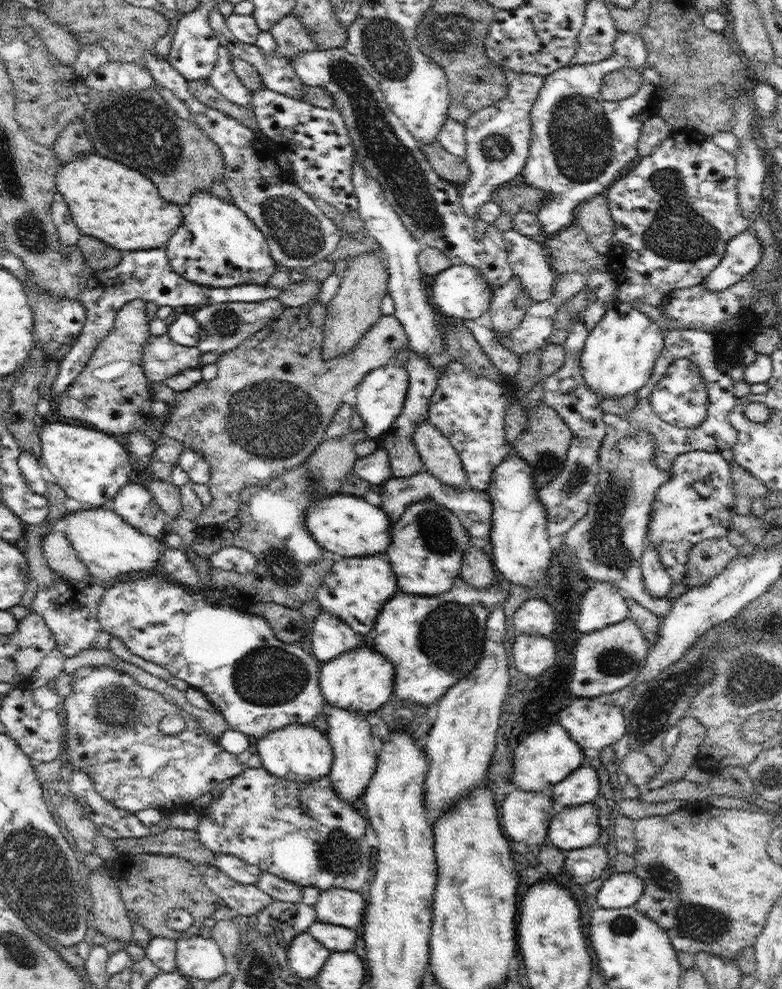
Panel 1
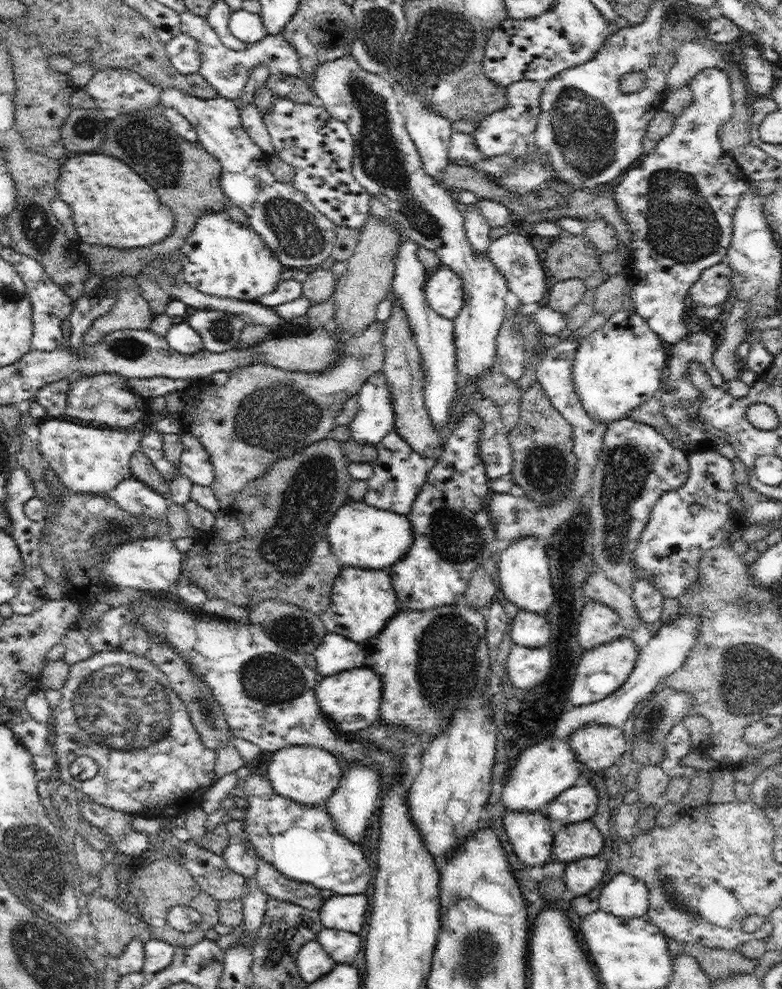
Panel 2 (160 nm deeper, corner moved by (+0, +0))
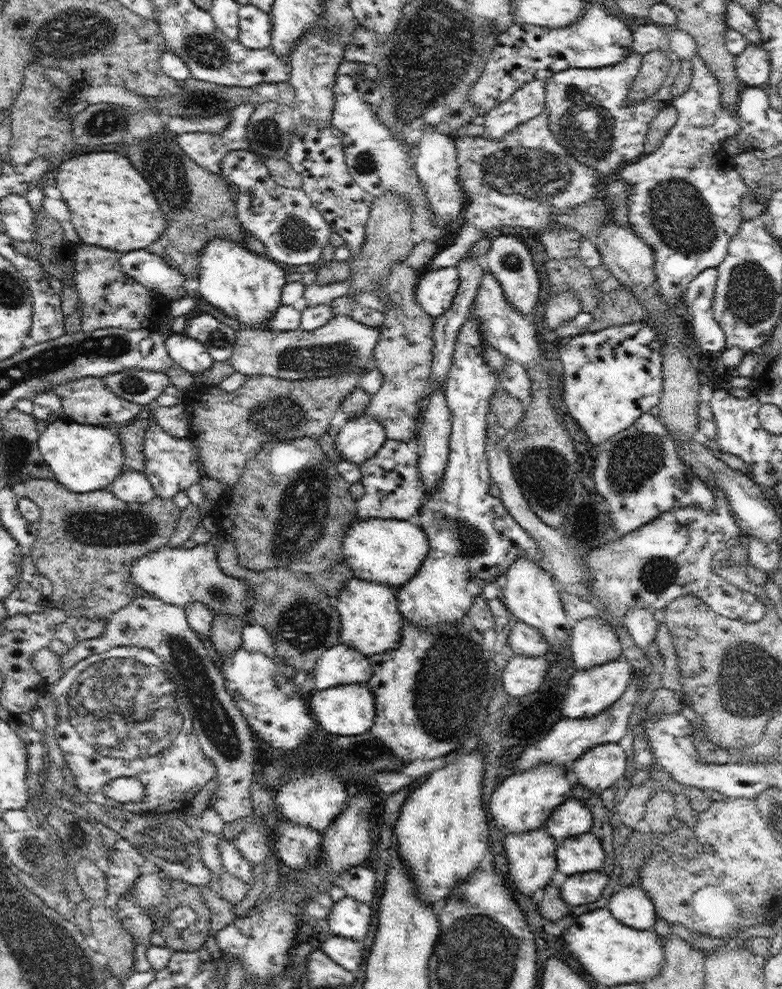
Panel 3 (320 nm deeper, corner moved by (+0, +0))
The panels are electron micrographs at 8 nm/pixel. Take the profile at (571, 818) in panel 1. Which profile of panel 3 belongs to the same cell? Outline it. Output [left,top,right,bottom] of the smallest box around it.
[555,831,605,876]

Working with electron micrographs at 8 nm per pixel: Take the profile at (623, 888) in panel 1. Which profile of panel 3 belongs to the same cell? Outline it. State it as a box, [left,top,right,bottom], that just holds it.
[606,884,656,930]

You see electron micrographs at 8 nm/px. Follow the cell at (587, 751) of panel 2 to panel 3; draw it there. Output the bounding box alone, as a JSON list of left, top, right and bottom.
[570,742,627,795]

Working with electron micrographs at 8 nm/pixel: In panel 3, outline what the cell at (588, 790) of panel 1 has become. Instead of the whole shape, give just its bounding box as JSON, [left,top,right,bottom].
[545,796,593,843]

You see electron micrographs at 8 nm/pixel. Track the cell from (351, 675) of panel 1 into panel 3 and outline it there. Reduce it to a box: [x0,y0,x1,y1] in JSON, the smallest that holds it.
[308,684,376,737]

